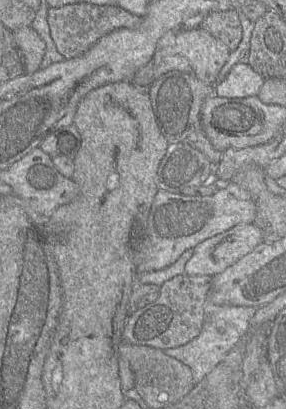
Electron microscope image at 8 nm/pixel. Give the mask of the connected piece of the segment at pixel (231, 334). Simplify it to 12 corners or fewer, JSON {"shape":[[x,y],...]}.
{"shape":[[204,307],[200,334],[163,350],[195,384],[249,333],[257,308]]}

